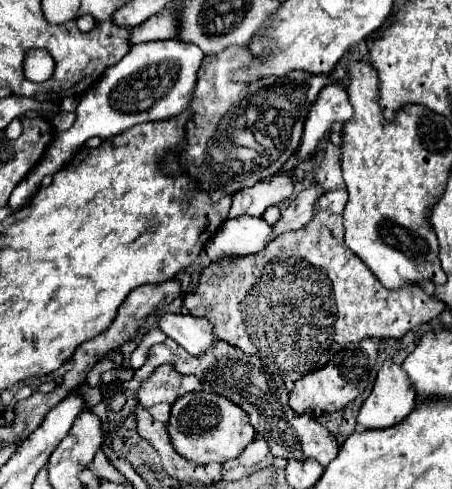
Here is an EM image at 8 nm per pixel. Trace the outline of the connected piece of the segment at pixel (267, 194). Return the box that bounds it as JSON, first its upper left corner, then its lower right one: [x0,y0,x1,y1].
[229,173,293,217]

